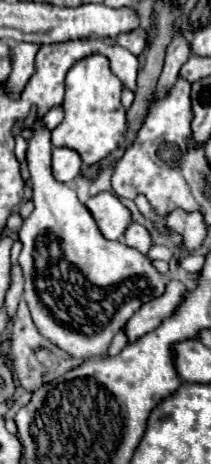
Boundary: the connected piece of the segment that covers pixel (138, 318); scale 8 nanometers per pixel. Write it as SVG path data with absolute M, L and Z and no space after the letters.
M172 279L168 285L166 285L166 291L162 297L142 305L130 319L128 323L124 325L124 333L128 337L128 341L136 341L140 339L142 335L154 331L166 317L170 317L176 307L182 303L184 299L184 293L186 293L186 287L182 281L176 281Z

